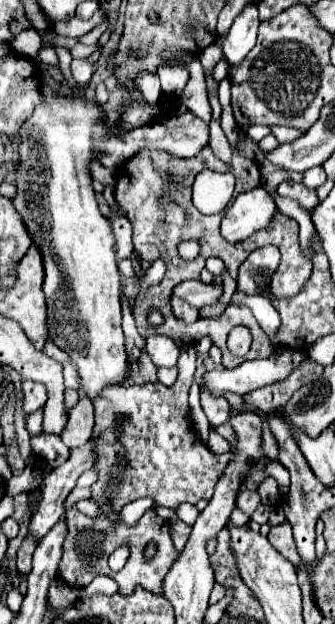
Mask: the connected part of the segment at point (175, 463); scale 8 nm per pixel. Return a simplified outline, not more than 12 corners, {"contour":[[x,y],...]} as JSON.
{"contour":[[196,350],[173,387],[107,387],[95,405],[99,479],[113,517],[139,497],[211,499],[233,452],[193,431]]}

